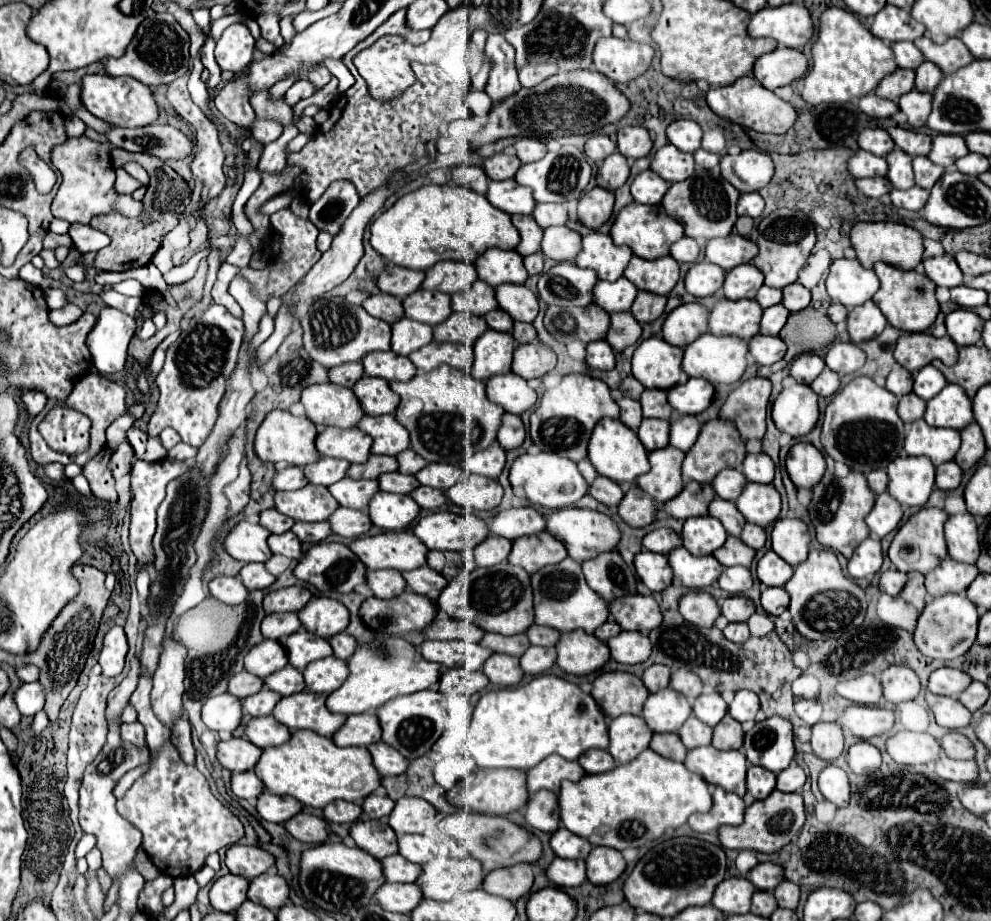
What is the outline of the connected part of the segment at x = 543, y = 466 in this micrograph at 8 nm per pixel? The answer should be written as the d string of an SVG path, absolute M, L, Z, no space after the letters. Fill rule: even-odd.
M549 452L523 454L523 456L515 458L515 462L511 464L511 470L509 470L509 482L513 488L523 488L525 496L531 504L551 508L551 510L567 508L567 506L575 504L577 500L581 500L587 494L587 488L589 488L585 478L579 474L575 462L569 462L569 458L561 458L561 456L549 454Z

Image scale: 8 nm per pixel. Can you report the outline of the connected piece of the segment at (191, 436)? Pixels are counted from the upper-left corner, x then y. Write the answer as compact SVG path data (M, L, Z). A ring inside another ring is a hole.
M213 304L203 314L191 318L189 328L179 334L179 338L167 348L167 358L161 374L157 376L157 384L161 390L157 410L153 412L149 420L149 434L159 436L165 428L175 428L177 434L185 444L191 444L193 448L199 448L201 442L209 436L209 430L213 430L213 422L217 422L217 406L225 394L225 380L233 372L237 364L237 352L243 340L243 320L233 316L225 306Z

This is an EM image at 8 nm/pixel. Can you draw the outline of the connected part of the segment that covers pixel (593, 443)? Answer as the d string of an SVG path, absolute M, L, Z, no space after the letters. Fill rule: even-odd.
M603 418L601 422L597 422L597 426L591 434L591 440L589 440L587 456L601 476L611 478L615 482L635 482L637 476L641 476L649 470L647 450L639 442L637 434L633 430L629 430L625 424L621 424L619 420L611 420L611 418Z

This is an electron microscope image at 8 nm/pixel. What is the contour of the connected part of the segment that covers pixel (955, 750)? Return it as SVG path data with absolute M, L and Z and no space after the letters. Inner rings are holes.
M947 732L941 738L941 748L949 758L955 758L955 760L971 760L975 756L975 748L959 732Z

